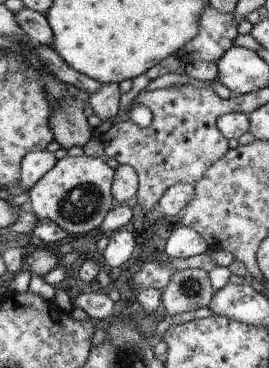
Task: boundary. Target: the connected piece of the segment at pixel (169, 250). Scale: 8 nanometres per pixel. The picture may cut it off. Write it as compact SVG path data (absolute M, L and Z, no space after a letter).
M187 226L176 227L166 233L165 251L171 257L187 259L201 255L208 249L207 242L194 229Z

